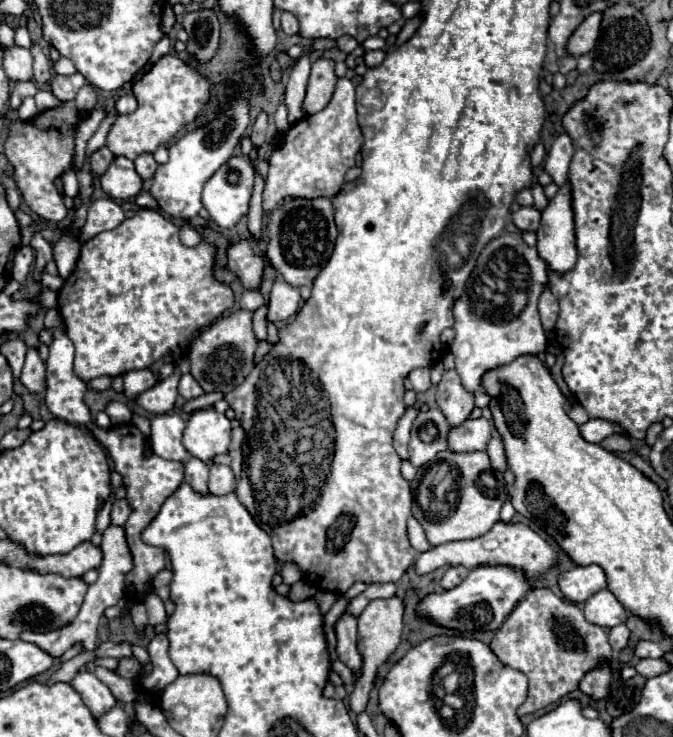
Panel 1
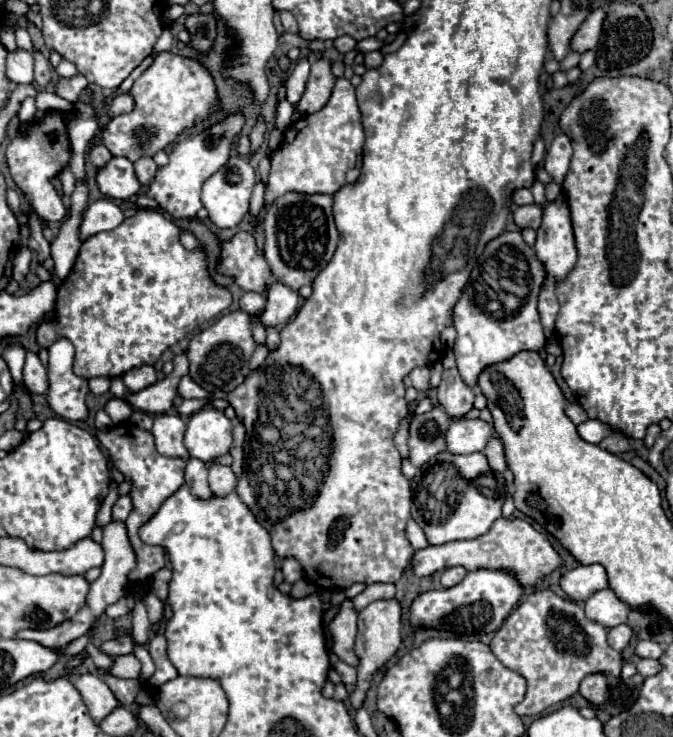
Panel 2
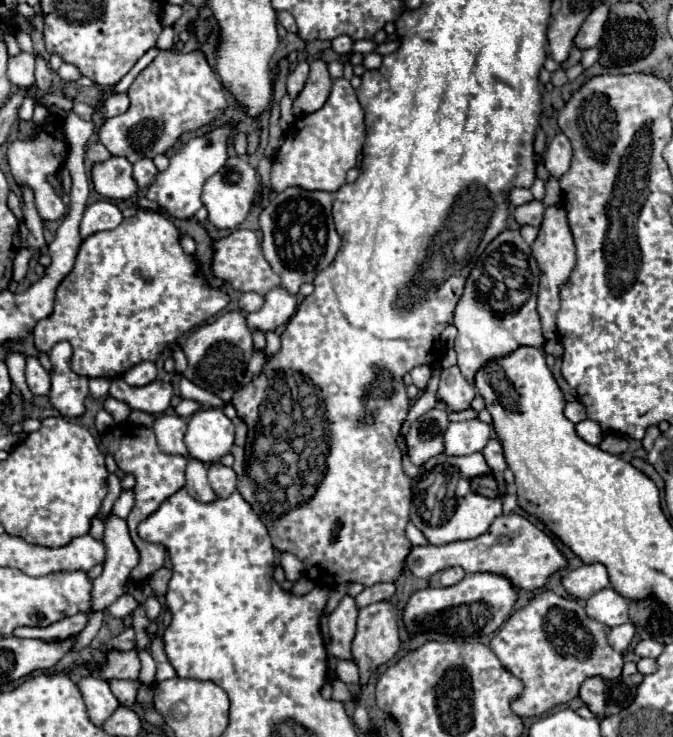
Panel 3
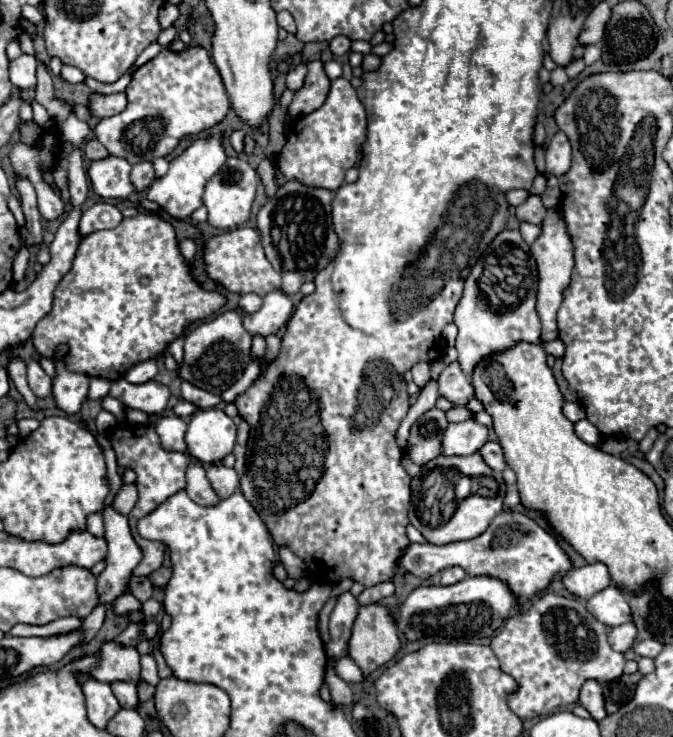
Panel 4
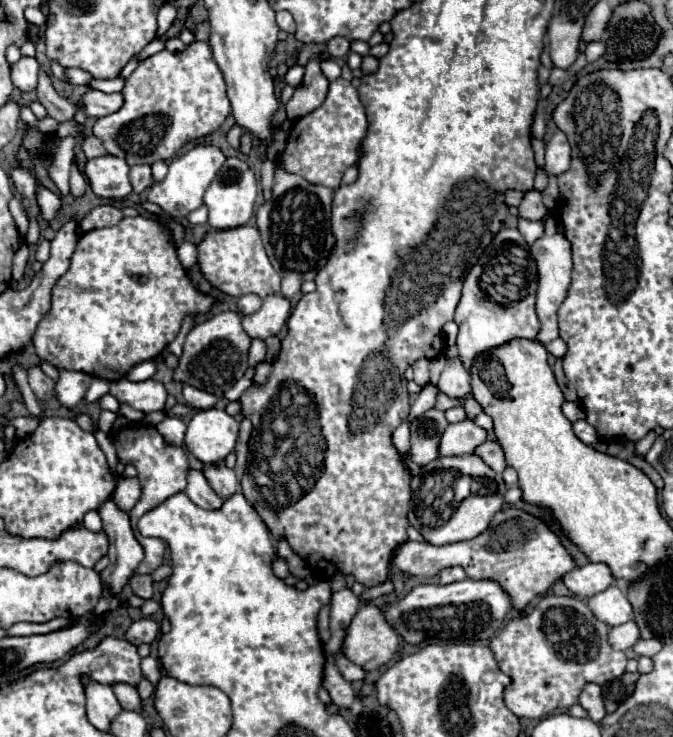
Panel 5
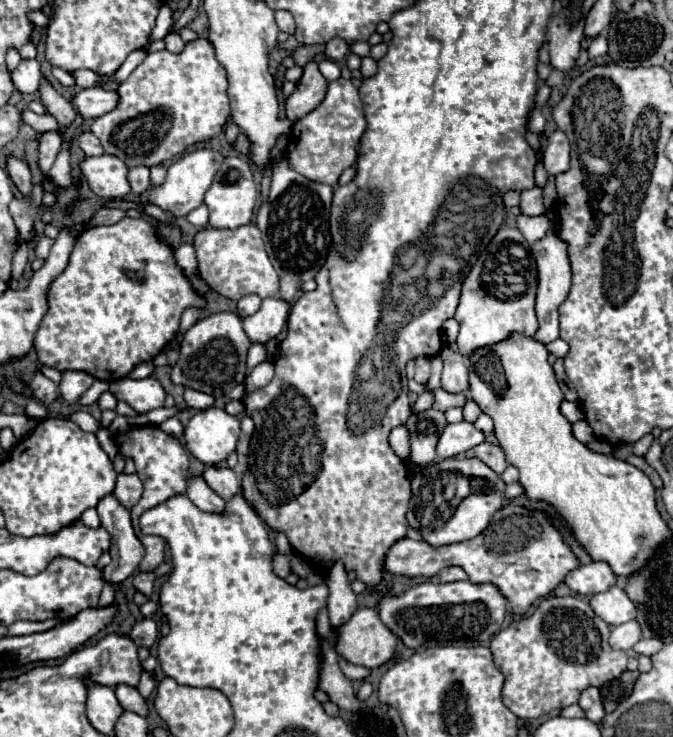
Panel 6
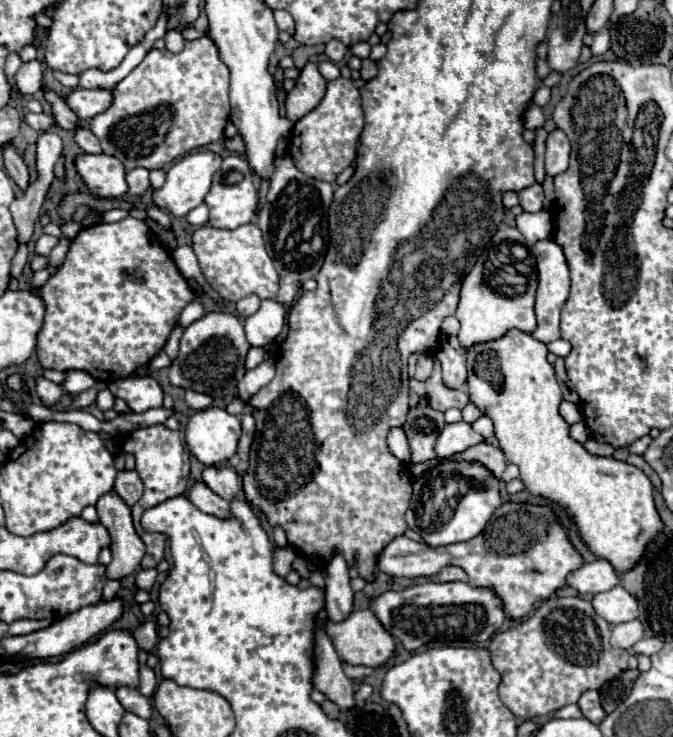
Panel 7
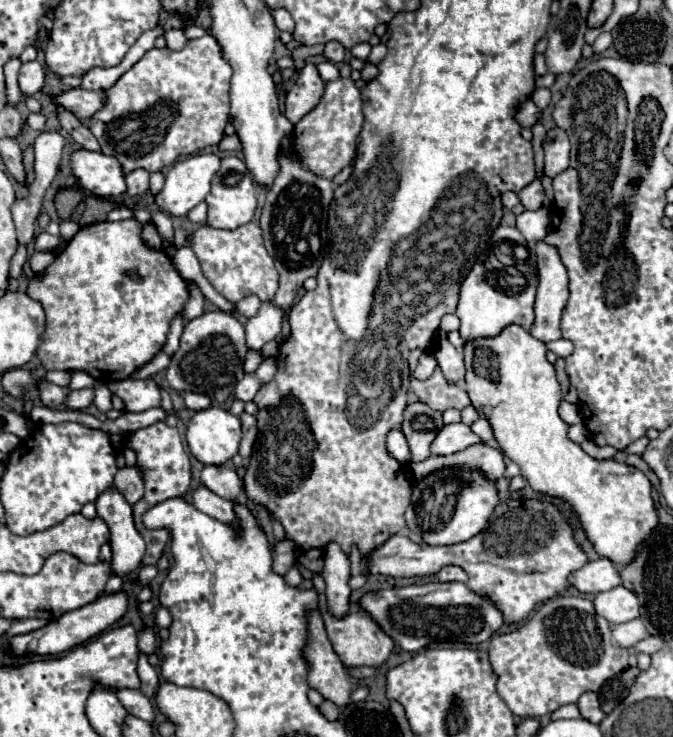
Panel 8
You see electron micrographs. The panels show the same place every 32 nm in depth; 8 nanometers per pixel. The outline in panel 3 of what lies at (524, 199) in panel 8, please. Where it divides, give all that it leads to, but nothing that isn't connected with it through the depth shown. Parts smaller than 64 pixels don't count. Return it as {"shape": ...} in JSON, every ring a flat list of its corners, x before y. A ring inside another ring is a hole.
{"shape":[[532,200,528,204,522,204,514,210,514,218,520,226,528,224,528,226,534,226,534,228,540,228,542,224,542,216,544,216,544,204,538,202,538,200]]}

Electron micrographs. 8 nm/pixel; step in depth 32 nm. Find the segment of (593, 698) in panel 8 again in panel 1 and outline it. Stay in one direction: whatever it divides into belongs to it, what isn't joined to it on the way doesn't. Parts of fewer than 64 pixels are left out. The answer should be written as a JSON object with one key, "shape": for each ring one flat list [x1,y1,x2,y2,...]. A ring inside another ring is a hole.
{"shape":[[602,662,600,668,592,668,590,672,584,674,584,678,580,680,580,690,596,700,602,700,608,694,608,686,610,686,610,678,612,678,612,670,608,662]]}

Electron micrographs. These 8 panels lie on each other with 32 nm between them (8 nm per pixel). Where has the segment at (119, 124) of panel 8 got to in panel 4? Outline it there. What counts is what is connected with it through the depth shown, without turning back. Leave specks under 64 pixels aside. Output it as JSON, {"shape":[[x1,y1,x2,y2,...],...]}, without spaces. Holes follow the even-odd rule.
{"shape":[[192,46,184,52,164,48,134,74,126,96,126,110,112,118,102,118,94,134,112,156,126,158,130,164,168,156,186,134,198,134,216,126,230,110,222,78,208,52,200,46]]}

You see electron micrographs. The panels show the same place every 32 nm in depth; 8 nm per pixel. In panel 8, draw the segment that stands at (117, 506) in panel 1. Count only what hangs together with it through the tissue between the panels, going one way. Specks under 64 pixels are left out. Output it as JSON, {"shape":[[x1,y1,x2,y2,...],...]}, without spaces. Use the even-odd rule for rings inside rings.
{"shape":[[122,468,122,470,118,470,118,474,114,478,114,486,126,498,126,502,130,506,134,506,144,496,144,482,142,482,142,478,140,478,136,468]]}

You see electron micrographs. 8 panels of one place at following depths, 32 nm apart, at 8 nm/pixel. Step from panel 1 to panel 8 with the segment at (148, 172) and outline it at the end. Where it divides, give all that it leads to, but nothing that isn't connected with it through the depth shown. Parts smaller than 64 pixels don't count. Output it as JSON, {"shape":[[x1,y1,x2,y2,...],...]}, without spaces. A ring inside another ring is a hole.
{"shape":[[142,168,132,170,130,174,126,174,126,184,130,196,142,196,144,192,148,192,148,172]]}

